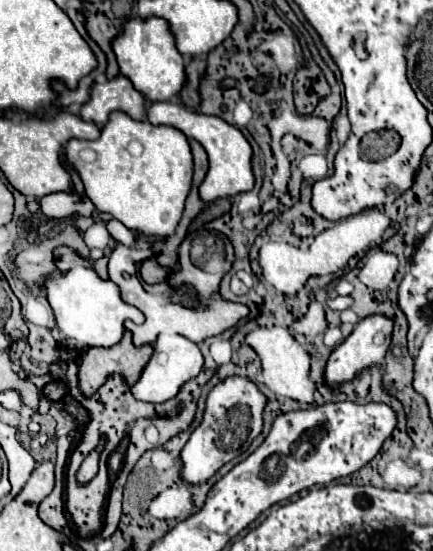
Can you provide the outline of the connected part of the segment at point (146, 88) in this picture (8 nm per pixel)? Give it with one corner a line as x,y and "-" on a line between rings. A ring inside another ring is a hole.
151,16
147,20
127,18
117,38
113,38
113,52
117,56
121,74
127,76
133,82
133,86
151,102
169,100
175,94
179,94
185,82
185,66
181,54
175,48
175,38
167,20
157,16

